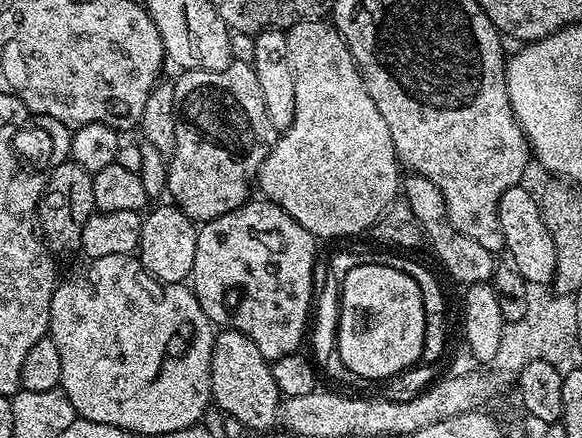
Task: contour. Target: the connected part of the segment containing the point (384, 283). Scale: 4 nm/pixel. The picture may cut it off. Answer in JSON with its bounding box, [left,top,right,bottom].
[336,263,423,379]

